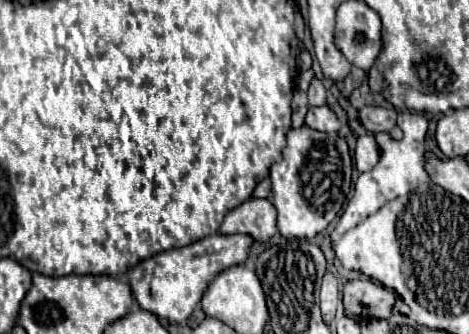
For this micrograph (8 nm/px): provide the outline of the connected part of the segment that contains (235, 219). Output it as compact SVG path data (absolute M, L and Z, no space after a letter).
M247 199L243 205L227 213L219 233L221 235L243 233L259 243L267 243L277 233L275 217L277 211L267 199Z

